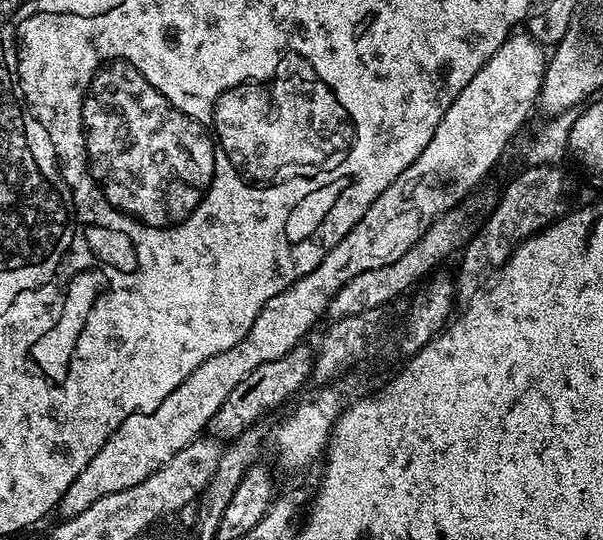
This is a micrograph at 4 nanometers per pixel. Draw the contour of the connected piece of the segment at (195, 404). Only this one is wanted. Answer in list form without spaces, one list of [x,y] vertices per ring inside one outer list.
[[[519,34],[510,35],[501,49],[485,61],[473,81],[469,81],[453,105],[449,105],[417,161],[413,161],[413,165],[409,165],[409,169],[369,205],[365,217],[329,249],[313,273],[301,277],[289,289],[270,299],[253,321],[253,329],[249,329],[247,336],[233,345],[233,349],[217,353],[217,357],[209,357],[209,361],[197,365],[197,369],[189,373],[186,381],[173,389],[155,411],[131,415],[112,433],[109,441],[101,445],[97,457],[85,465],[77,481],[65,489],[57,508],[63,519],[77,517],[77,513],[85,513],[93,501],[141,485],[145,477],[160,471],[173,456],[181,453],[181,449],[206,432],[213,413],[225,405],[229,393],[233,393],[257,365],[285,357],[306,340],[303,338],[307,330],[319,318],[324,318],[331,298],[345,281],[353,281],[357,273],[369,273],[369,269],[381,269],[381,265],[405,257],[439,216],[460,206],[459,202],[494,169],[511,138],[522,129],[527,114],[536,110],[548,56],[538,39],[530,34]]]

